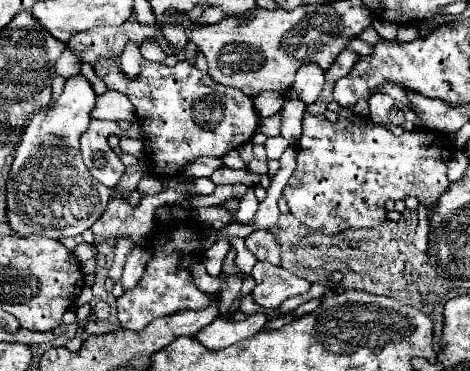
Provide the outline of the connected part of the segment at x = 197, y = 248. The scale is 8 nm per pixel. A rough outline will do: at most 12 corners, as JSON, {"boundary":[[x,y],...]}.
{"boundary":[[199,223],[149,239],[137,287],[117,299],[123,329],[205,309],[217,295],[195,287],[203,259]]}

